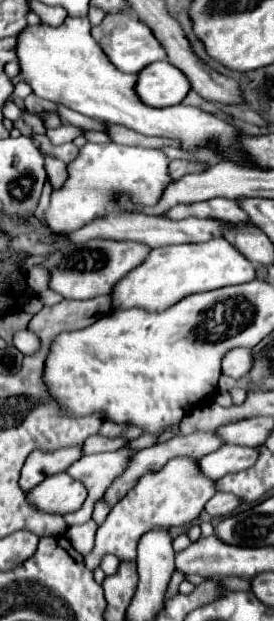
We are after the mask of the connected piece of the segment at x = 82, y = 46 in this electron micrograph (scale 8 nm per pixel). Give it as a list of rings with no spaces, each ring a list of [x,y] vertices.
[[[66,17],[64,23],[58,25],[58,27],[50,27],[50,25],[46,25],[46,23],[38,23],[38,25],[28,25],[26,29],[22,29],[22,31],[18,33],[18,37],[16,37],[16,57],[18,57],[18,63],[20,63],[20,75],[24,77],[24,81],[32,87],[32,91],[34,91],[38,97],[42,97],[42,99],[46,99],[46,101],[52,101],[52,103],[62,103],[62,105],[66,105],[66,107],[70,107],[70,109],[74,109],[74,111],[86,115],[86,117],[98,119],[98,121],[120,123],[120,125],[124,125],[124,127],[128,127],[128,129],[132,129],[132,131],[138,131],[138,133],[142,133],[142,135],[180,139],[182,145],[188,147],[188,149],[194,149],[194,147],[198,147],[198,145],[204,145],[204,143],[210,141],[210,139],[218,139],[218,147],[220,147],[220,151],[222,151],[222,155],[224,155],[226,159],[230,159],[230,161],[234,161],[234,163],[248,165],[248,163],[244,163],[246,159],[242,157],[242,153],[238,153],[238,149],[234,147],[234,137],[238,135],[238,131],[236,131],[230,123],[226,123],[226,121],[222,121],[222,119],[216,119],[214,115],[210,115],[210,113],[206,113],[206,111],[202,111],[202,109],[198,109],[198,107],[188,107],[188,105],[174,105],[174,109],[154,109],[154,107],[146,107],[146,105],[138,99],[138,95],[134,93],[134,81],[136,81],[136,75],[128,75],[128,73],[118,71],[118,69],[106,59],[106,55],[102,53],[102,49],[98,47],[98,43],[92,39],[92,35],[90,35],[90,27],[92,27],[92,25],[90,25],[88,17]]]

